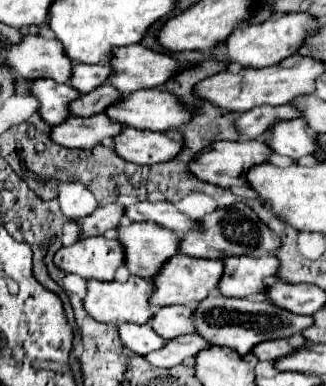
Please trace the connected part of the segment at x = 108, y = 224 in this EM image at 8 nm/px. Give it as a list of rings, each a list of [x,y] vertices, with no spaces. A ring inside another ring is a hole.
[[[117,203],[103,205],[103,207],[97,207],[89,217],[75,219],[75,223],[81,227],[81,235],[83,237],[105,235],[107,231],[111,231],[111,229],[121,225],[123,211],[125,211],[125,207],[117,205]]]

